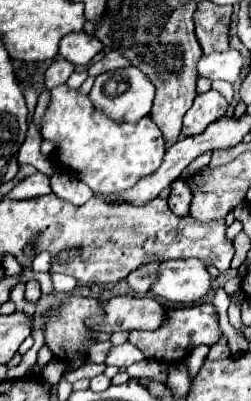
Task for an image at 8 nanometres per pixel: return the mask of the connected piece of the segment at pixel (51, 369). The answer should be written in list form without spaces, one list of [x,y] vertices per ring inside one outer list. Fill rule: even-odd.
[[[53,359],[42,369],[42,377],[48,381],[48,383],[52,383],[52,385],[56,385],[60,378],[62,377],[64,367],[64,361],[60,361],[60,359]]]

